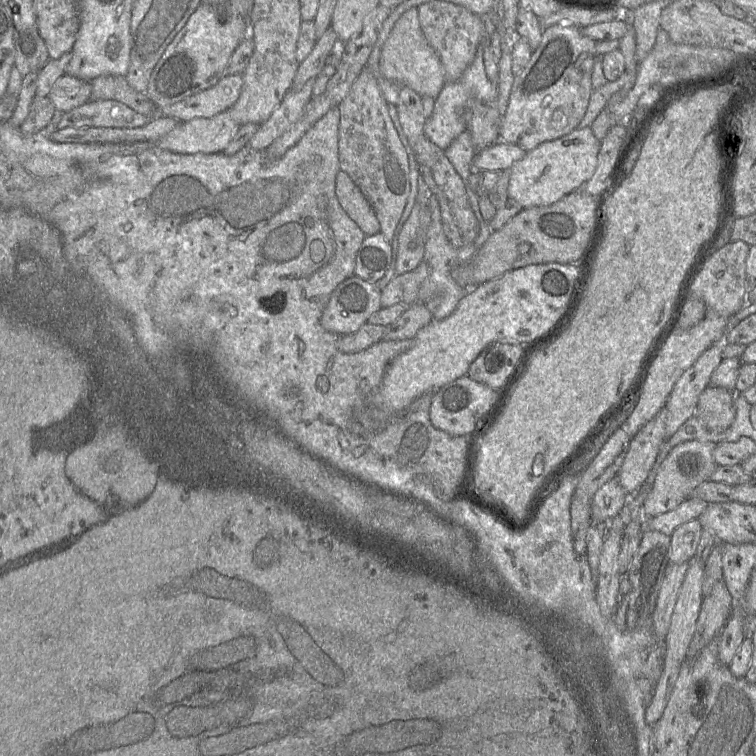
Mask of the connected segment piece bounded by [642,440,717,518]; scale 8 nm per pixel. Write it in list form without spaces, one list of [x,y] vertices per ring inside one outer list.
[[[691,440],[675,446],[662,462],[652,489],[647,495],[642,506],[644,518],[652,518],[666,513],[678,507],[689,498],[691,492],[703,482],[710,480],[717,468],[713,458],[713,450],[716,444]]]

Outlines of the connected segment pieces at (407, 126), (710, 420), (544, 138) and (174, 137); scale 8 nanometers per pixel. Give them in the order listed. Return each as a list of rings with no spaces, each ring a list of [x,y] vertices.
[[[409,87],[399,89],[396,109],[402,129],[413,149],[416,139],[424,133],[425,115],[422,105],[422,97]]]
[[[708,386],[699,396],[695,416],[712,432],[725,431],[735,419],[734,398],[737,392],[725,388]]]
[[[552,25],[543,28],[542,38],[538,48],[533,51],[531,59],[527,63],[527,65],[523,68],[523,70],[519,73],[519,75],[516,75],[514,77],[507,109],[503,118],[501,118],[501,125],[500,125],[501,141],[517,145],[525,152],[529,152],[544,142],[556,140],[564,135],[569,134],[578,127],[579,123],[581,122],[587,111],[589,99],[592,92],[592,82],[591,82],[592,70],[595,63],[595,57],[598,57],[595,56],[595,44],[596,41],[584,36],[581,33],[580,29],[575,26]]]
[[[223,111],[213,117],[194,118],[179,122],[164,137],[155,142],[160,148],[181,154],[223,152],[240,125]]]

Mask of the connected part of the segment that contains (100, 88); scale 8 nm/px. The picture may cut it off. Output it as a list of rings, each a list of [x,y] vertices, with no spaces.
[[[100,75],[91,81],[90,101],[115,100],[150,119],[161,116],[157,106],[147,97],[131,88],[124,76]]]

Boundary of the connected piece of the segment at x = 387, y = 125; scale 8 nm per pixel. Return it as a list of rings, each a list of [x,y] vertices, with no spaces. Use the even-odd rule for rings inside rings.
[[[366,67],[338,108],[340,170],[359,187],[376,214],[380,232],[391,243],[410,193],[408,155],[389,116],[388,103],[377,79]]]

